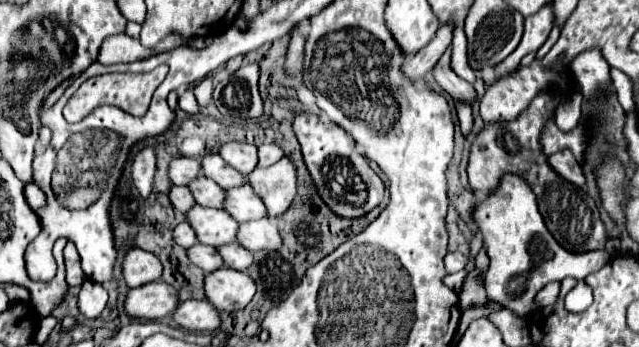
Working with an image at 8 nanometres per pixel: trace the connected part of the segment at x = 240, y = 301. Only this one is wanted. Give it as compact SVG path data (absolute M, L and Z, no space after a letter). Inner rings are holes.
M219 268L205 278L205 294L219 312L235 312L255 296L255 282L247 272Z

